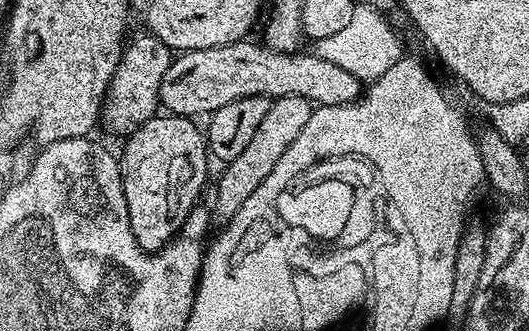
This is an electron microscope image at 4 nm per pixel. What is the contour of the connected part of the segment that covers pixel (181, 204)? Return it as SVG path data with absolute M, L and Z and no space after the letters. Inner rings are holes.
M157 116L142 128L127 135L124 155L119 155L122 188L126 196L126 212L130 216L130 228L134 232L134 240L144 250L155 252L171 242L172 237L180 231L182 224L188 219L192 207L201 201L200 189L204 186L204 177L208 174L210 155L205 135L195 126L188 116Z

